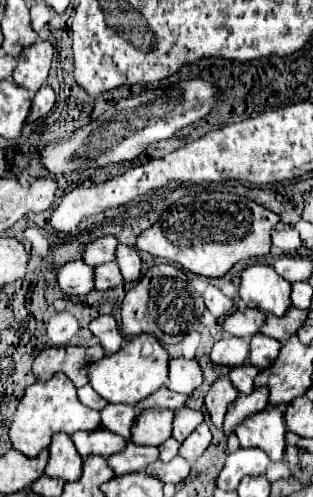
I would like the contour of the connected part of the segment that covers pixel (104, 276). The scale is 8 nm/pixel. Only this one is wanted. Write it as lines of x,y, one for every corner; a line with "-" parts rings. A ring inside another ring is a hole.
107,262
103,266
95,266
95,290
109,290
125,284
117,262

